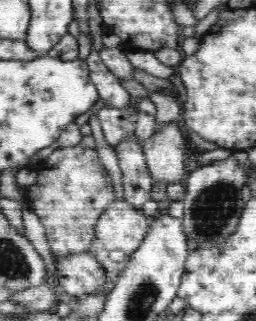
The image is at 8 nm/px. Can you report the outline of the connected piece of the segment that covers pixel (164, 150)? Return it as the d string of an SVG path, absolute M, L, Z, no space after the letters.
M167 123L159 132L143 141L147 171L155 181L172 183L183 181L186 176L183 168L189 151L187 139L183 137L179 127L178 124Z

